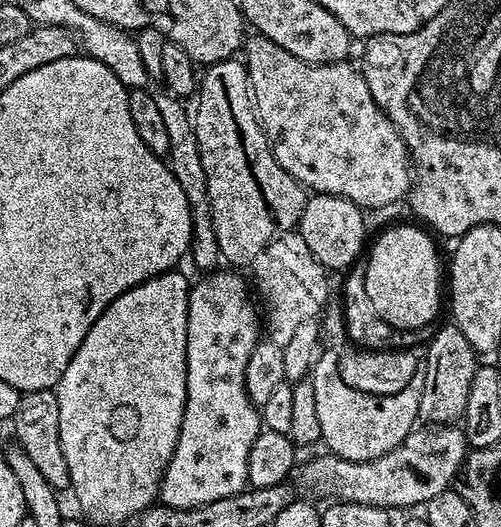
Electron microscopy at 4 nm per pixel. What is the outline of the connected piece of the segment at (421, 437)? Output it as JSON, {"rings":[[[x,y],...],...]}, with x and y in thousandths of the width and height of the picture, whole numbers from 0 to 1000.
{"rings":[[[916,806],[824,812],[770,865],[754,865],[737,877],[701,877],[673,869],[661,858],[645,858],[617,877],[601,875],[587,894],[587,915],[623,937],[647,945],[760,964],[782,960],[844,962],[866,941],[896,928],[908,917],[938,848]]]}

